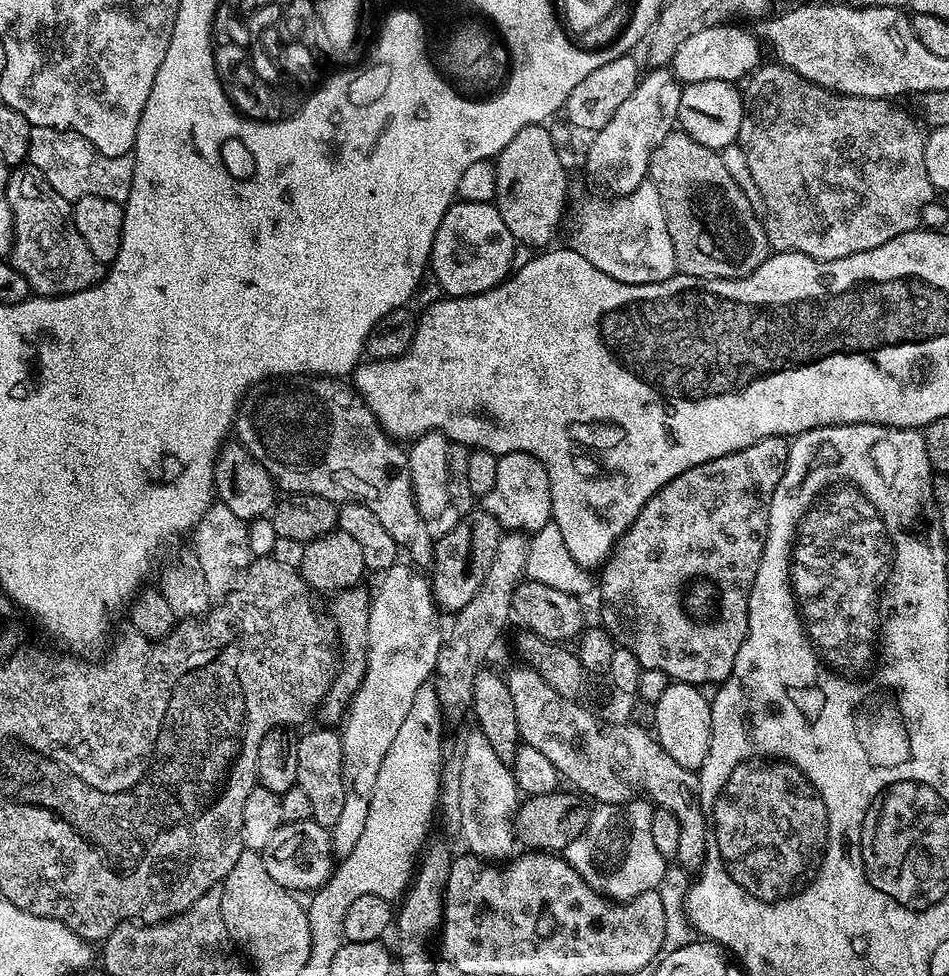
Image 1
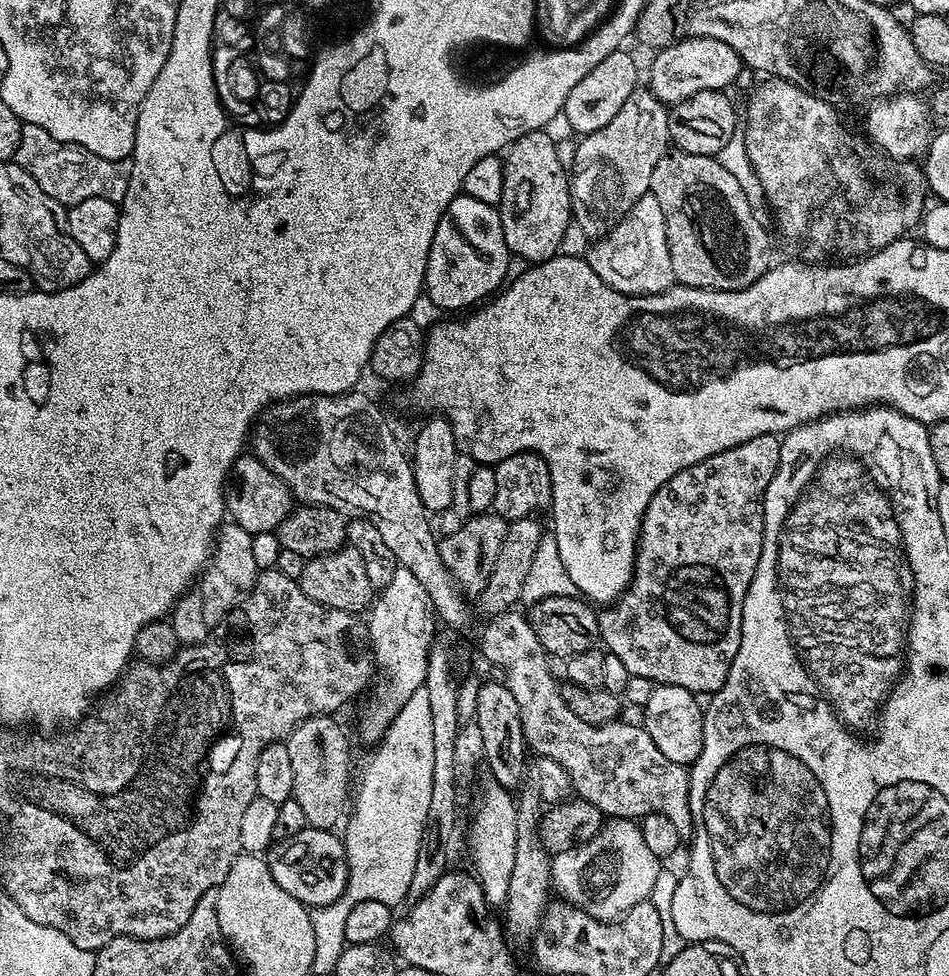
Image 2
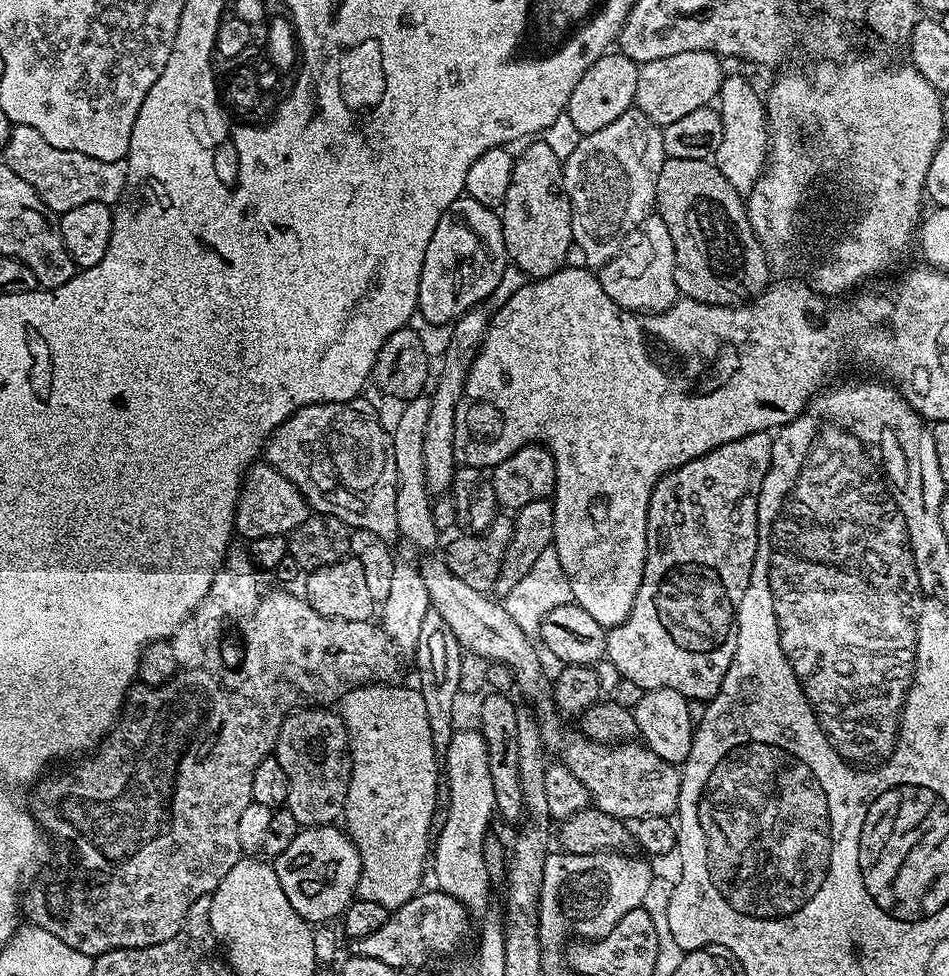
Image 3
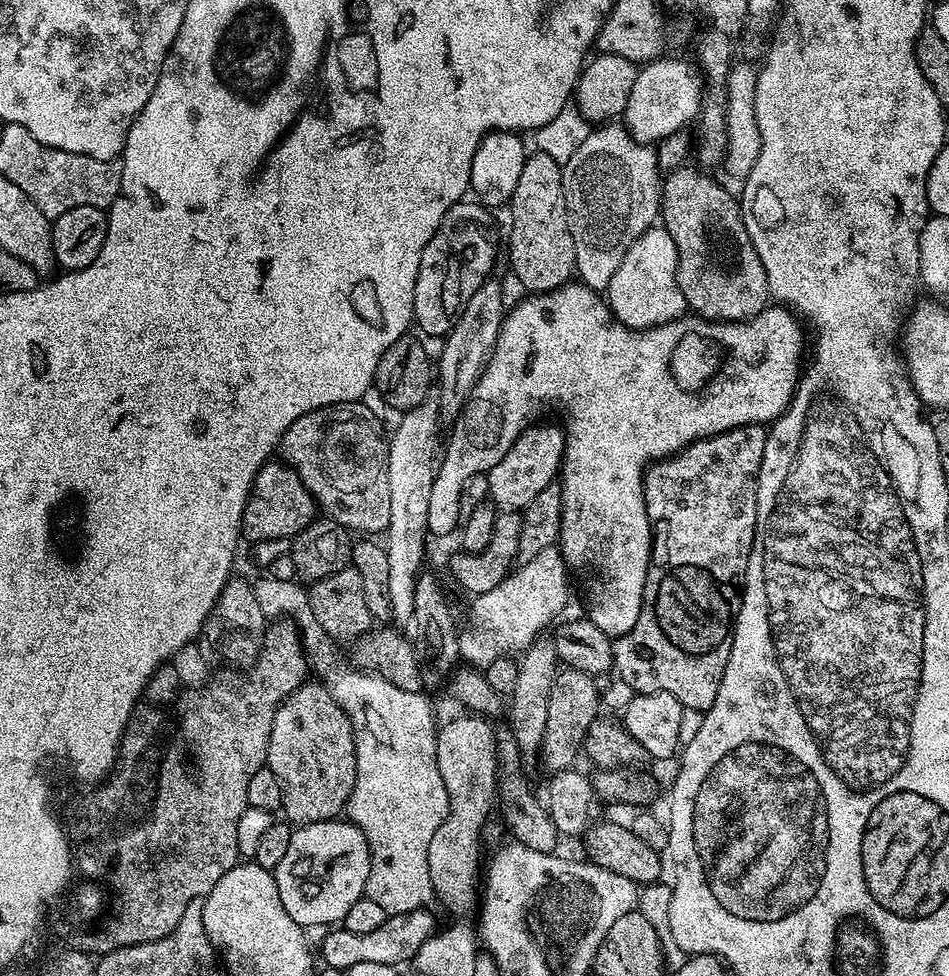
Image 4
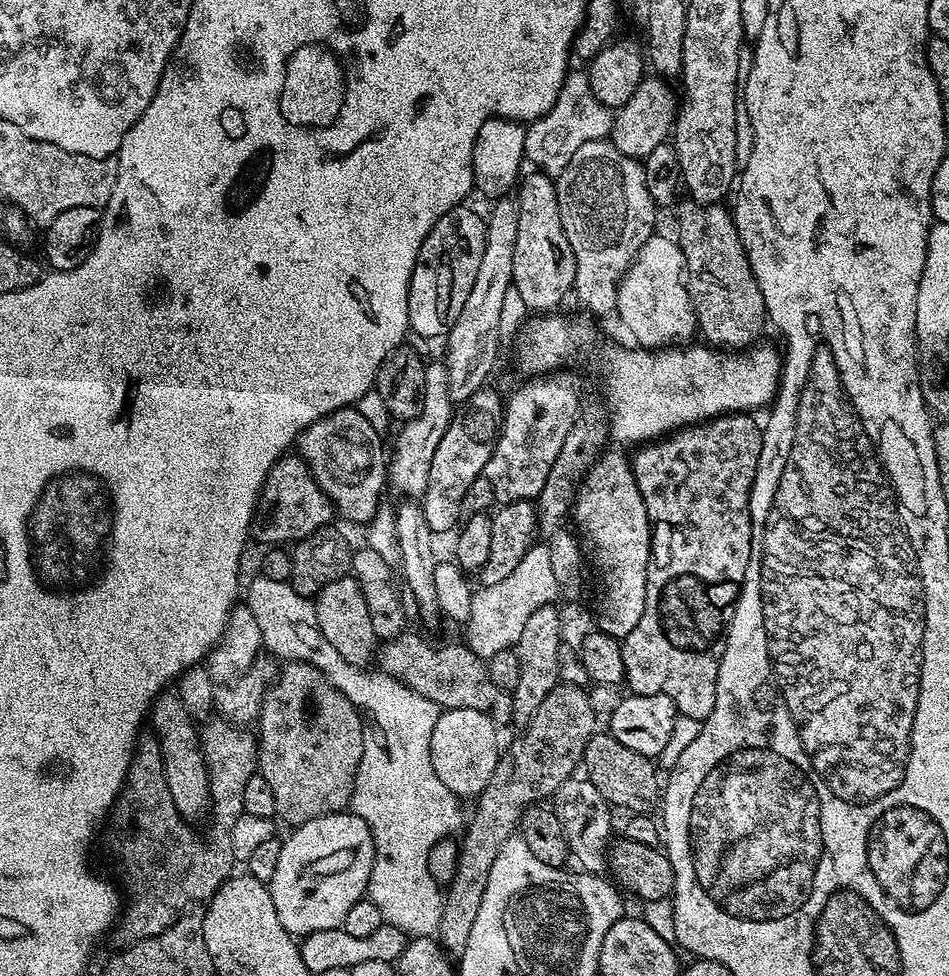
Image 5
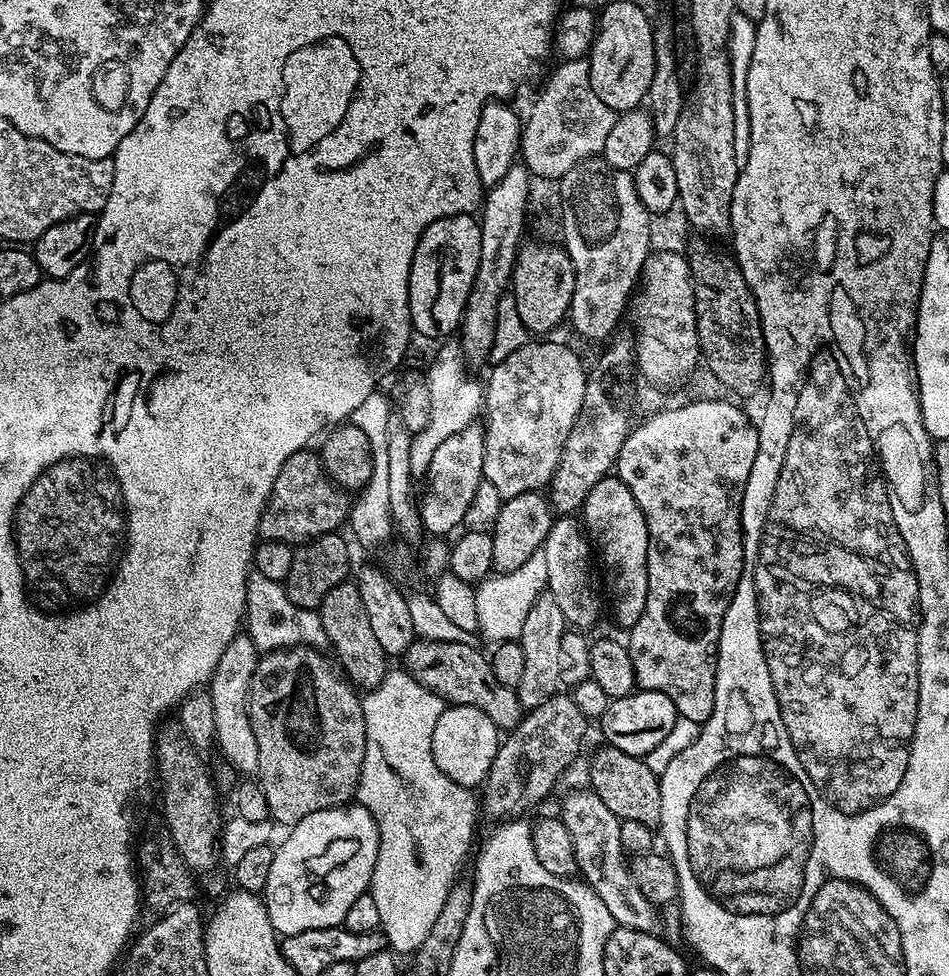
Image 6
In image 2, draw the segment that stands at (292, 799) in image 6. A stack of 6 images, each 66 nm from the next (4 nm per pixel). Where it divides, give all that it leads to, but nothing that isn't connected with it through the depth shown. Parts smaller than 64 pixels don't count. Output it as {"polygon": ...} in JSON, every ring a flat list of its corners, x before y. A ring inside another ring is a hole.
{"polygon":[[312,716,290,733,286,743,290,752,290,767,294,773,292,799,298,802,298,806,302,806,308,827,335,829,335,824,339,825,345,819,350,804,350,785,354,780,352,748,348,745,343,726,332,716]]}

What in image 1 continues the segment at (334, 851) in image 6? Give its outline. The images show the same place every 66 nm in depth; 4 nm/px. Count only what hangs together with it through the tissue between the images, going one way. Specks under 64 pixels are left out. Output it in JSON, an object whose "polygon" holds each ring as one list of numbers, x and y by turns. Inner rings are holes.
{"polygon":[[314,819,281,824,278,830,274,830,274,838,266,842,262,855,270,878,274,878,278,886,293,894,311,894,317,888,323,888,334,871,334,853,329,829,322,827]]}

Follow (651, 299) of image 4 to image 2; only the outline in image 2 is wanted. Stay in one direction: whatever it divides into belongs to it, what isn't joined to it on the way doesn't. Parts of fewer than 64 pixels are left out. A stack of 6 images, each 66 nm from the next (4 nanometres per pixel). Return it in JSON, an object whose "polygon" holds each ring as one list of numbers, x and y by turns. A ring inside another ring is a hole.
{"polygon":[[652,195,643,196,638,203,632,207,632,211,624,219,620,220,609,230,607,236,597,239,596,244,589,252,586,259,594,274,606,282,614,290,618,290,627,296,649,296,665,292,672,287,672,267,670,266,670,246,666,238,666,218,662,218,662,206,658,206,658,198]]}

